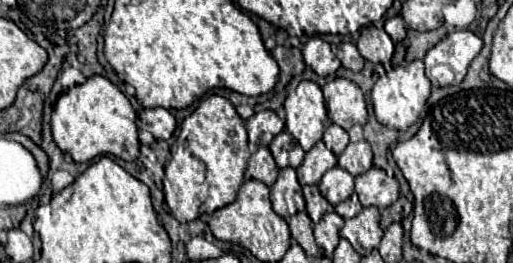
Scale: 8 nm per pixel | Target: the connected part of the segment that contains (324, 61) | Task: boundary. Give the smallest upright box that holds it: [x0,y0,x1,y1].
[302,36,340,78]

